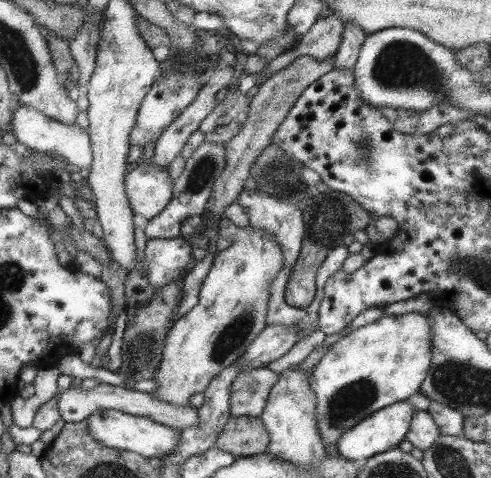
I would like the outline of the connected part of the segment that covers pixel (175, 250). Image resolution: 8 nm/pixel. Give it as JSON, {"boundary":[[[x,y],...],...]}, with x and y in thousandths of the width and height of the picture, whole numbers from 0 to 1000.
{"boundary":[[[367,492],[352,498],[297,502],[293,544],[299,552],[299,586],[314,607],[352,590],[365,573],[397,550],[389,544],[389,517]]]}

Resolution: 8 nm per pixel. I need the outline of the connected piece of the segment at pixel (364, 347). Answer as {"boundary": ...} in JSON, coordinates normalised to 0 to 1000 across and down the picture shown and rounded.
{"boundary":[[[833,653],[817,659],[776,659],[772,667],[713,695],[678,724],[668,724],[658,749],[629,778],[627,801],[642,828],[642,883],[646,904],[662,929],[682,929],[699,904],[731,879],[804,841],[819,841],[855,818],[876,766],[876,688],[870,657]]]}

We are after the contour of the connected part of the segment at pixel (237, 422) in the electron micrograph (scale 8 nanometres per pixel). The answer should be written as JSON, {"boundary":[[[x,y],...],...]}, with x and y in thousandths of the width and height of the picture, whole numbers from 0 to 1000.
{"boundary":[[[466,872],[434,935],[477,956],[507,956],[544,941],[548,908],[523,872]]]}

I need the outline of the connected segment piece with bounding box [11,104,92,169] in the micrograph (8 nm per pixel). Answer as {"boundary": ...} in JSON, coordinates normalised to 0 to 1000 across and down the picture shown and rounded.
{"boundary":[[[39,218],[22,245],[24,280],[33,297],[47,299],[71,318],[120,320],[138,335],[141,343],[151,343],[161,351],[179,354],[185,337],[185,312],[177,276],[151,259],[124,259],[104,251],[88,236],[71,230],[67,224]]]}

